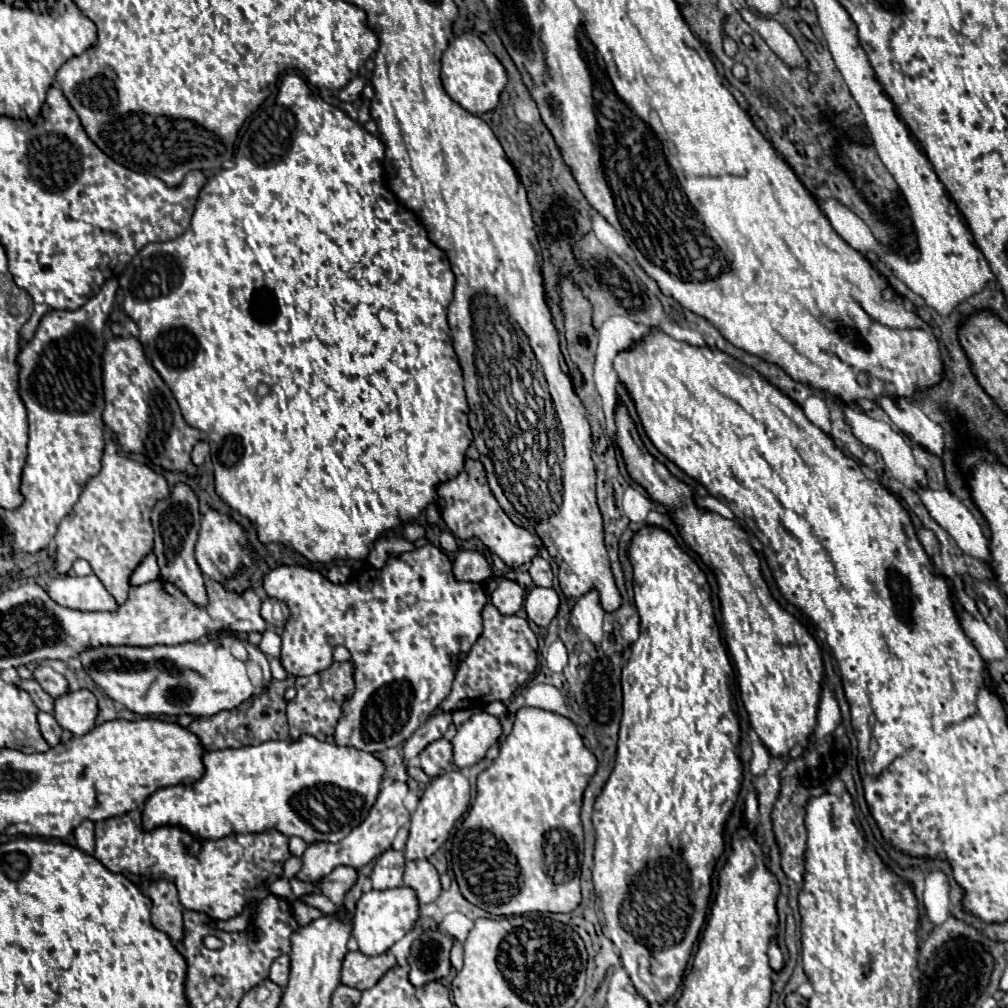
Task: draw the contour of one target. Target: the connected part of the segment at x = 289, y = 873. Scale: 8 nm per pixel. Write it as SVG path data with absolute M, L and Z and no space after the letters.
M293 856L291 860L287 860L287 864L285 864L285 870L283 870L283 878L295 878L297 874L299 874L299 868L303 866L303 862L301 862L301 858L297 858L297 856Z

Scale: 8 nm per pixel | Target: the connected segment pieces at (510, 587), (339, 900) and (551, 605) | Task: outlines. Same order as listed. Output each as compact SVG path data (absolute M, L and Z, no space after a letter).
M501 580L491 594L491 602L501 614L515 614L523 606L525 590L513 580Z
M339 866L329 876L319 880L319 888L331 902L335 902L337 906L343 906L345 894L357 884L357 880L359 880L359 870Z
M533 588L527 594L525 610L529 620L533 620L537 626L549 626L549 622L559 612L559 596L553 588Z

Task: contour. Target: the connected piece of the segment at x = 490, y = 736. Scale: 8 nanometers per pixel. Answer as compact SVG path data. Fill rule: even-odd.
M487 712L473 714L467 722L463 722L457 728L455 738L451 740L455 766L465 768L483 760L485 752L493 744L497 744L501 732L503 732L501 722L495 716Z

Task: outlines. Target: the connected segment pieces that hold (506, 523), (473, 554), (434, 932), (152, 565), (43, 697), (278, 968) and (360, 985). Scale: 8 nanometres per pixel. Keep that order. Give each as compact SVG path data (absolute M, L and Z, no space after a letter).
M467 458L459 476L455 476L455 480L449 480L447 484L441 484L437 494L439 494L439 510L443 516L443 508L445 508L445 524L449 526L449 530L463 540L477 536L509 568L519 568L521 564L531 562L533 556L537 556L539 550L543 548L543 542L539 540L539 536L527 532L521 526L515 526L509 520L509 516L503 512L503 508L499 508L499 502L489 490L485 468L479 460Z
M461 550L453 560L453 574L457 580L467 582L485 582L493 576L493 568L485 556L477 550Z
M437 926L421 930L421 934L413 940L407 958L411 984L415 988L423 988L429 982L443 980L451 970L451 948L453 938L445 932L439 932Z
M151 552L143 558L139 568L135 568L135 572L131 574L131 586L143 586L157 578L159 578L159 564L157 564L157 556Z
M17 680L17 688L23 688L41 712L53 712L53 698L35 680Z
M279 956L279 958L273 962L273 966L271 966L269 978L271 978L275 984L279 984L281 988L285 988L285 986L287 986L287 976L289 976L289 972L291 972L291 958L289 958L289 956Z
M355 950L355 952L349 952L343 960L341 982L357 990L367 990L367 988L373 988L395 964L397 960L391 950L379 956L367 956Z

